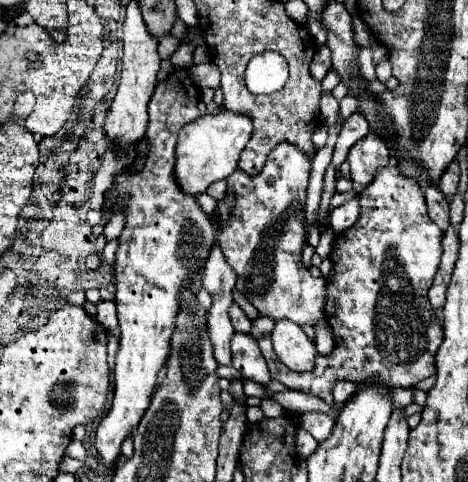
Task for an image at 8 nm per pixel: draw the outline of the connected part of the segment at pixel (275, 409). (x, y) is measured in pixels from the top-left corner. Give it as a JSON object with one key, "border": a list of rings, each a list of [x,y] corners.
{"border":[[[270,398],[262,399],[260,407],[266,418],[277,418],[285,413],[282,406]]]}

